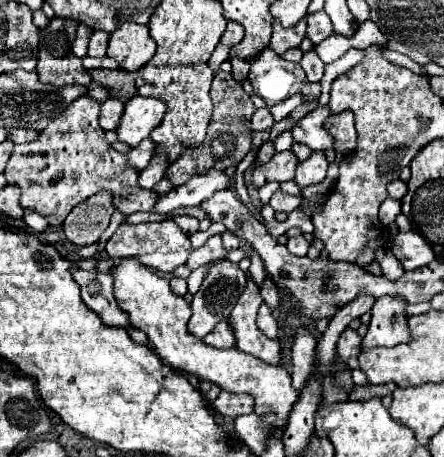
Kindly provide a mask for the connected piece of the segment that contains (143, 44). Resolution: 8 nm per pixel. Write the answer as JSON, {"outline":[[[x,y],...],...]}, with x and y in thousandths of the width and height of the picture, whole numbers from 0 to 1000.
{"outline":[[[279,48],[248,74],[243,123],[257,127],[275,153],[315,153],[351,114],[351,92],[333,74],[333,57]]]}

